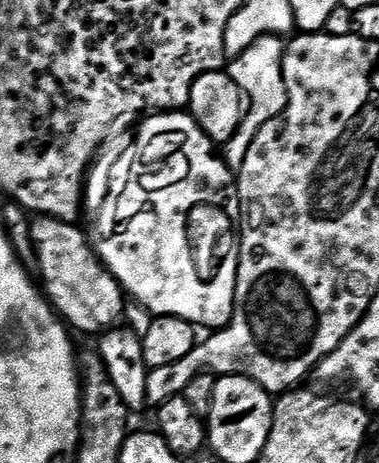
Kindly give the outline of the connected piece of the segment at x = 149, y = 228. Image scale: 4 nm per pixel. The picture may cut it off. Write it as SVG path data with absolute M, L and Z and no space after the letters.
M169 111L166 113L153 113L145 116L139 122L140 130L136 133L136 142L129 147L121 159L120 173L124 176L126 184L132 188L132 193L116 193L105 205L100 205L92 213L92 229L90 228L90 240L96 249L100 261L114 275L116 282L122 286L125 294L132 297L144 309L149 309L152 317L177 317L186 319L192 325L203 327L208 331L225 329L232 322L234 311L234 299L236 298L236 276L238 275L238 263L240 262L240 235L242 232L242 213L239 208L231 209L224 205L219 209L216 205L207 205L204 201L233 201L238 197L238 177L218 152L217 142L202 131L202 127L188 111Z

